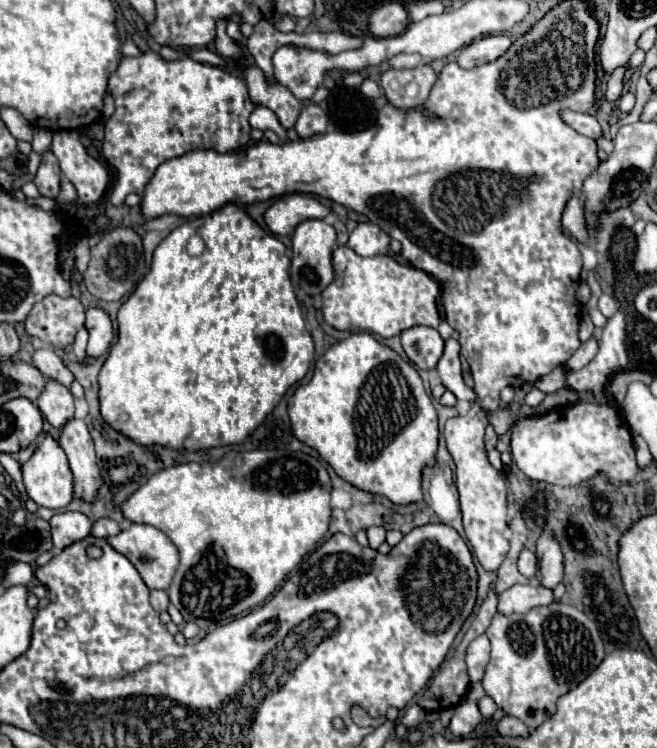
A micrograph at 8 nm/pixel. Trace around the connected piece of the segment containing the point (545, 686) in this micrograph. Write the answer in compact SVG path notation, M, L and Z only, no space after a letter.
M552 602L550 606L532 608L526 614L496 614L486 630L486 636L490 638L492 652L482 678L482 686L506 716L522 720L530 732L534 732L534 728L554 716L558 698L574 690L604 660L604 644L600 640L596 624L582 610L564 602Z

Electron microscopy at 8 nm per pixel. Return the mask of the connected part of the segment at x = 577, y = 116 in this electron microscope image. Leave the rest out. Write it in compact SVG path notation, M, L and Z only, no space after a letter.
M566 110L566 112L562 114L562 118L564 118L576 132L580 132L580 134L584 134L584 136L588 136L588 138L598 140L598 138L602 136L602 128L600 128L598 120L596 120L594 116L590 116L590 114Z

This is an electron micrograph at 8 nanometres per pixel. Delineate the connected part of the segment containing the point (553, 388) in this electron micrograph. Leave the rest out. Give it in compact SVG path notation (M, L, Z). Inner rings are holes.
M560 366L560 368L554 368L554 372L546 374L542 380L538 380L534 384L538 390L546 392L546 394L552 394L552 392L558 392L562 388L566 388L566 370Z

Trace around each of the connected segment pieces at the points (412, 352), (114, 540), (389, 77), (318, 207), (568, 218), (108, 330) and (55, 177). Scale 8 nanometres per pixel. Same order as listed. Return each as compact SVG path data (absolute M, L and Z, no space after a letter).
M414 326L402 332L400 336L402 348L408 360L420 370L434 370L442 352L444 340L440 338L438 330L428 326Z
M132 524L128 530L122 530L118 536L108 538L108 544L116 552L124 554L136 566L138 574L142 576L142 580L148 588L166 590L170 586L172 576L174 576L176 566L178 566L178 550L164 532L160 532L154 526L146 526L146 524Z
M428 64L412 70L386 70L382 74L382 90L386 100L404 112L420 110L426 104L434 82L436 74Z
M290 194L276 200L266 212L264 222L268 230L276 236L290 236L302 220L308 218L324 218L330 210L322 206L316 198L304 194Z
M576 192L562 214L562 226L568 228L572 232L572 236L582 242L582 244L590 244L590 228L586 224L586 212L582 212L582 196Z
M100 306L88 308L86 310L86 328L90 332L86 354L90 358L98 358L100 354L104 354L110 348L110 342L114 338L112 320L110 320L108 312L102 310Z
M50 150L42 154L42 162L34 176L34 184L42 196L56 198L58 186L60 186L60 168L58 168L56 156Z

